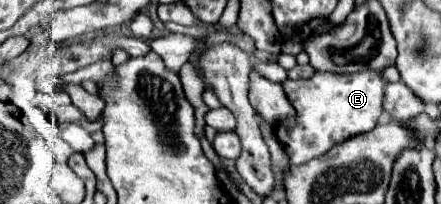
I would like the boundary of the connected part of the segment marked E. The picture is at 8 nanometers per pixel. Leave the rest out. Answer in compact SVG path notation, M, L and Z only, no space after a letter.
M359 71L351 75L315 73L309 79L287 79L283 89L297 113L273 127L279 145L283 145L293 165L309 163L311 159L325 155L343 139L371 131L383 113L383 79L377 71Z

